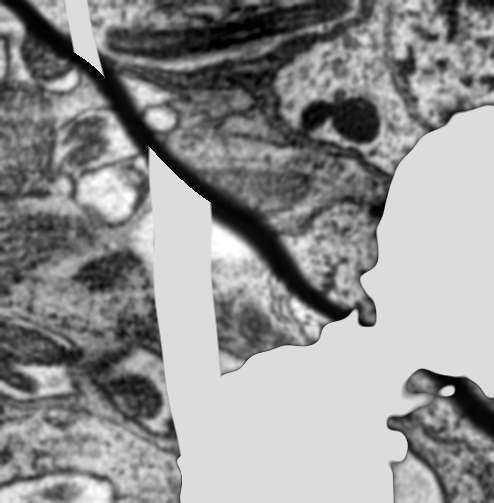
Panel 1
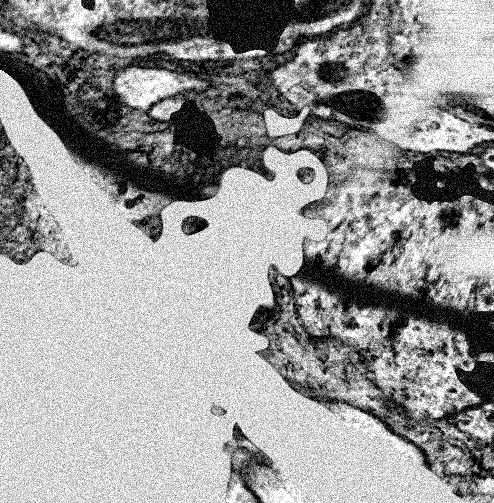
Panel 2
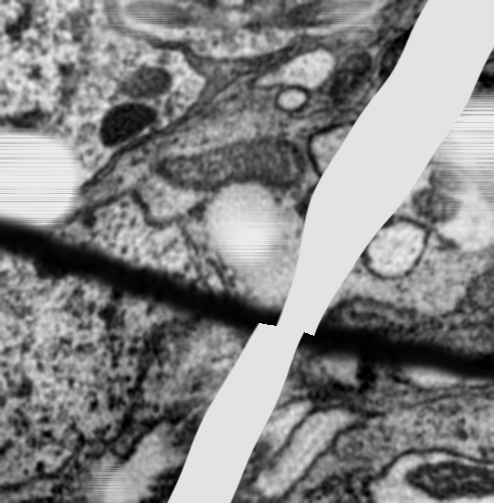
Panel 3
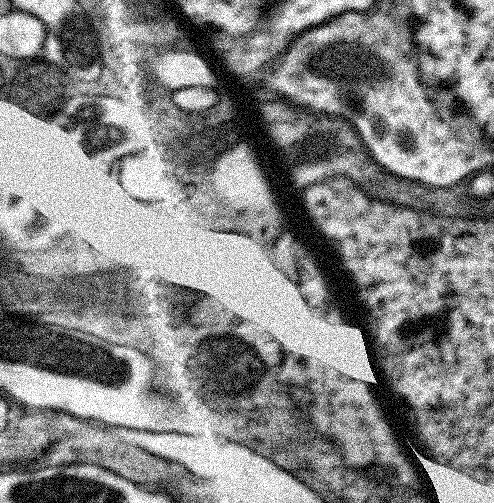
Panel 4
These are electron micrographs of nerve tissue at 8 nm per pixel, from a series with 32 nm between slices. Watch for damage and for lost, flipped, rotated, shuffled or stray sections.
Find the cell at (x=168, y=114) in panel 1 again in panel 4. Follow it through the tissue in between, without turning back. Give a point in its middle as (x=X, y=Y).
(x=198, y=99)

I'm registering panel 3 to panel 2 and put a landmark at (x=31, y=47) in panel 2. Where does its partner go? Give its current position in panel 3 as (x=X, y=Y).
(x=414, y=7)

